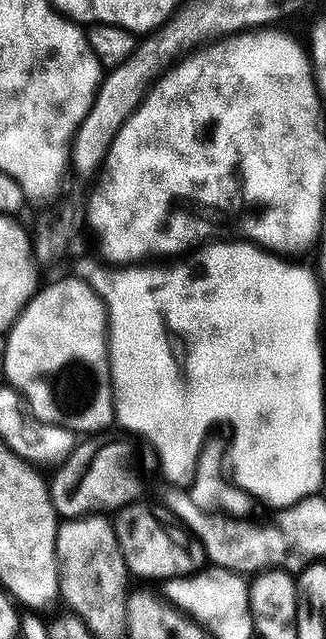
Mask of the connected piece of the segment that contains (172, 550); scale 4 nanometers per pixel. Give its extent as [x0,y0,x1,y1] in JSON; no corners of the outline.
[115,502,206,581]

